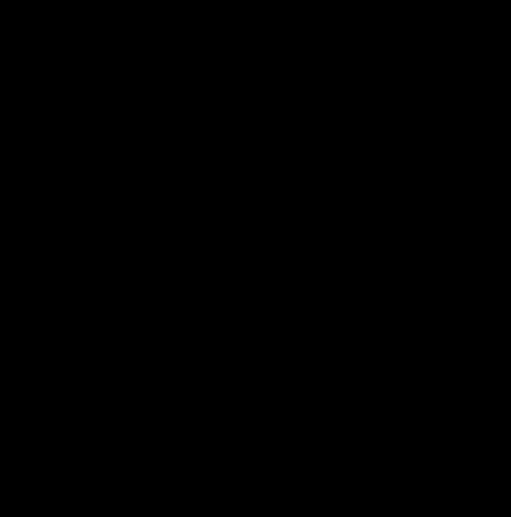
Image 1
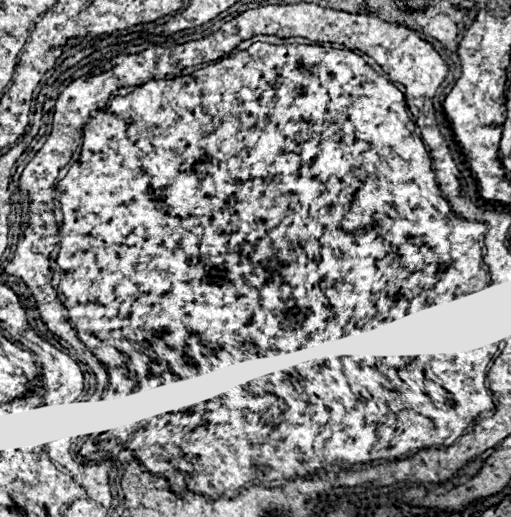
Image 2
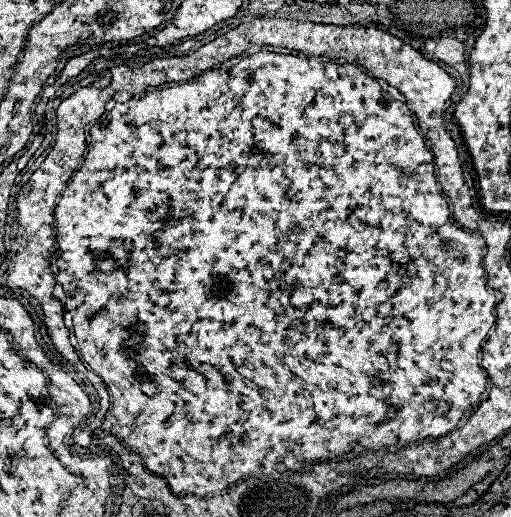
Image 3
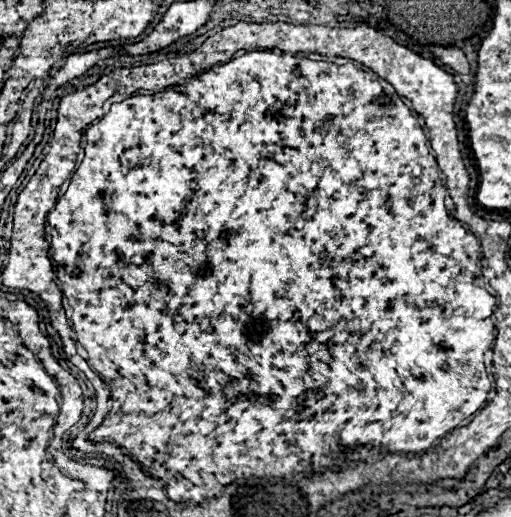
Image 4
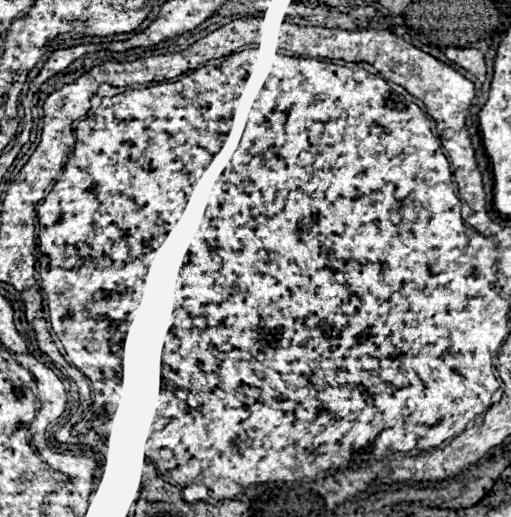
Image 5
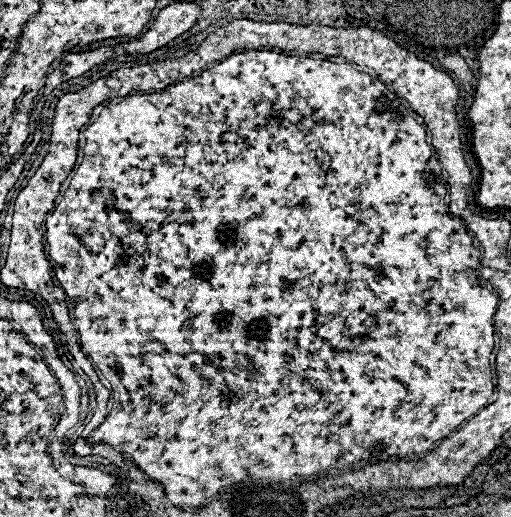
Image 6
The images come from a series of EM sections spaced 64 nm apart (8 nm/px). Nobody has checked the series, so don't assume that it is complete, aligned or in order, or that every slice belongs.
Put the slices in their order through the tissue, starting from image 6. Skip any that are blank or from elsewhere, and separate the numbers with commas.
6, 4, 5, 3, 2

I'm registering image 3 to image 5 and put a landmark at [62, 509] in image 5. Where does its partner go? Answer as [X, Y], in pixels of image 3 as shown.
[79, 514]

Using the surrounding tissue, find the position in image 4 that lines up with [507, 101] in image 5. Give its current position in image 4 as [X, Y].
[489, 95]

